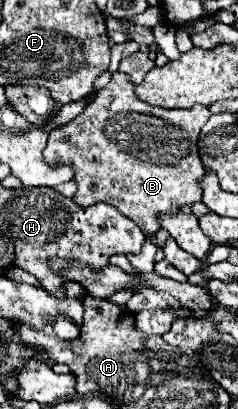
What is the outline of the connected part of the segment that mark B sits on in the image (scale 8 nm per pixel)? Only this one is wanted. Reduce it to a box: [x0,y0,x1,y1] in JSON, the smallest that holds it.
[43,71,208,235]

